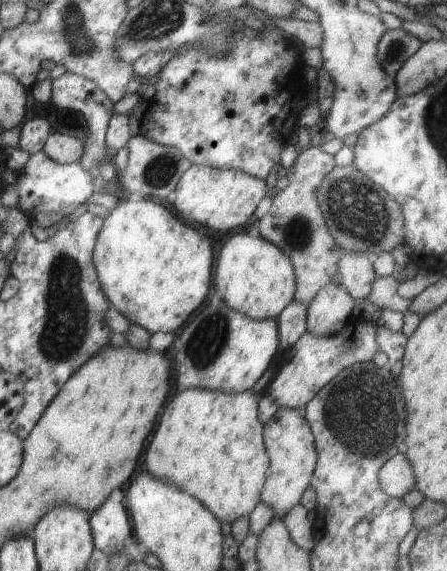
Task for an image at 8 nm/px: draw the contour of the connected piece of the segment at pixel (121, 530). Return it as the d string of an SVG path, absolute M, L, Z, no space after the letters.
M110 500L91 513L90 527L94 547L107 555L124 549L124 540L134 532L125 504Z

